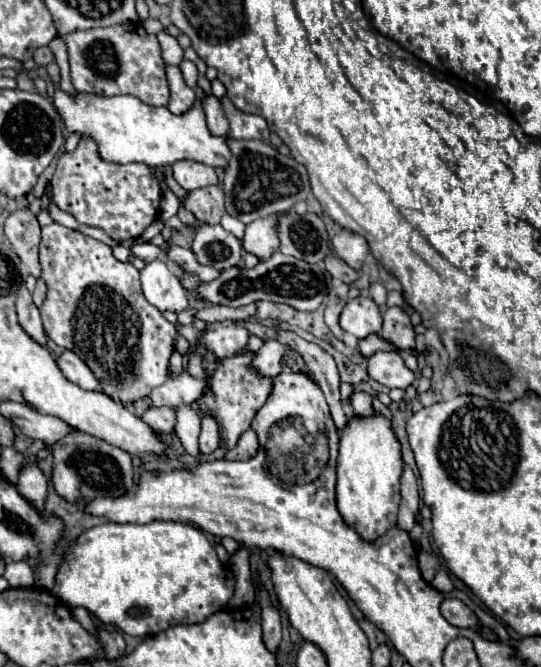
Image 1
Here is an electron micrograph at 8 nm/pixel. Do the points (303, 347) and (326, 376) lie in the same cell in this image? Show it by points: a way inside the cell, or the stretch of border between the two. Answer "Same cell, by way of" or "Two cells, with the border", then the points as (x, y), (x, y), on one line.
Same cell, by way of (321, 357), (329, 373)

